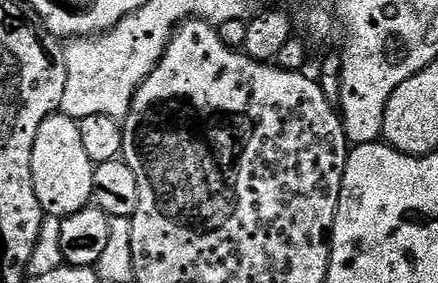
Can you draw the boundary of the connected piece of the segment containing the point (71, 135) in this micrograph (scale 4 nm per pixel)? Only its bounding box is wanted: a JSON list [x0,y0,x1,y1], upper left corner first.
[33,114,95,218]

